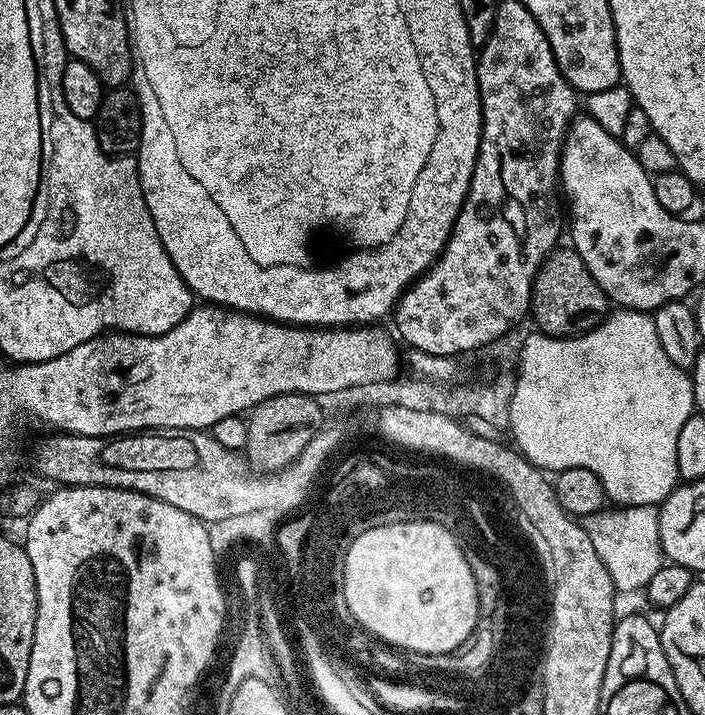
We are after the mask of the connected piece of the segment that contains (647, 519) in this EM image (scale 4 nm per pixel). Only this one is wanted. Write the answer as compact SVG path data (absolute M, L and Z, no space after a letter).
M657 505L608 506L589 516L579 517L579 522L586 530L586 538L590 538L598 558L602 558L602 566L606 566L617 593L644 590L666 563L660 541L660 509Z

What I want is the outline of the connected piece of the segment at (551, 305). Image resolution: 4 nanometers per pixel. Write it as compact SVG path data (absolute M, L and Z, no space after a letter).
M571 246L557 247L542 262L532 287L531 319L536 319L535 327L547 334L567 338L580 336L598 327L610 311L608 296L594 282L586 262Z

